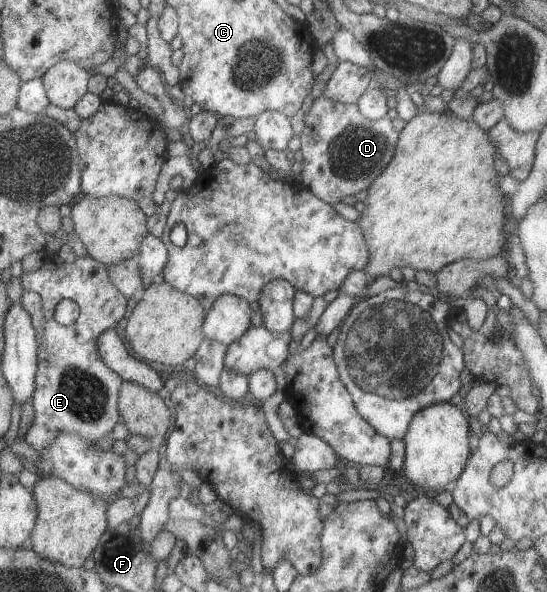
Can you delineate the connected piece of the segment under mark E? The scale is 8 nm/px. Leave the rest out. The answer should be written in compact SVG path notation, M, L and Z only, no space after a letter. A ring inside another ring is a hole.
M47 254L43 265L35 272L26 272L20 279L25 291L36 292L42 296L44 302L44 314L46 314L46 328L44 328L44 344L39 349L39 372L37 374L37 393L34 394L33 408L35 419L26 434L27 443L37 452L46 452L62 434L80 434L86 442L96 442L102 439L104 434L112 433L112 429L118 424L120 413L119 398L125 380L120 374L112 370L98 352L98 337L106 330L112 329L117 322L126 316L128 298L122 294L110 277L110 270L102 262L91 255L78 257L74 262L66 263L56 255ZM70 299L77 303L81 315L70 326L62 326L56 322L54 312L56 305L62 300Z

